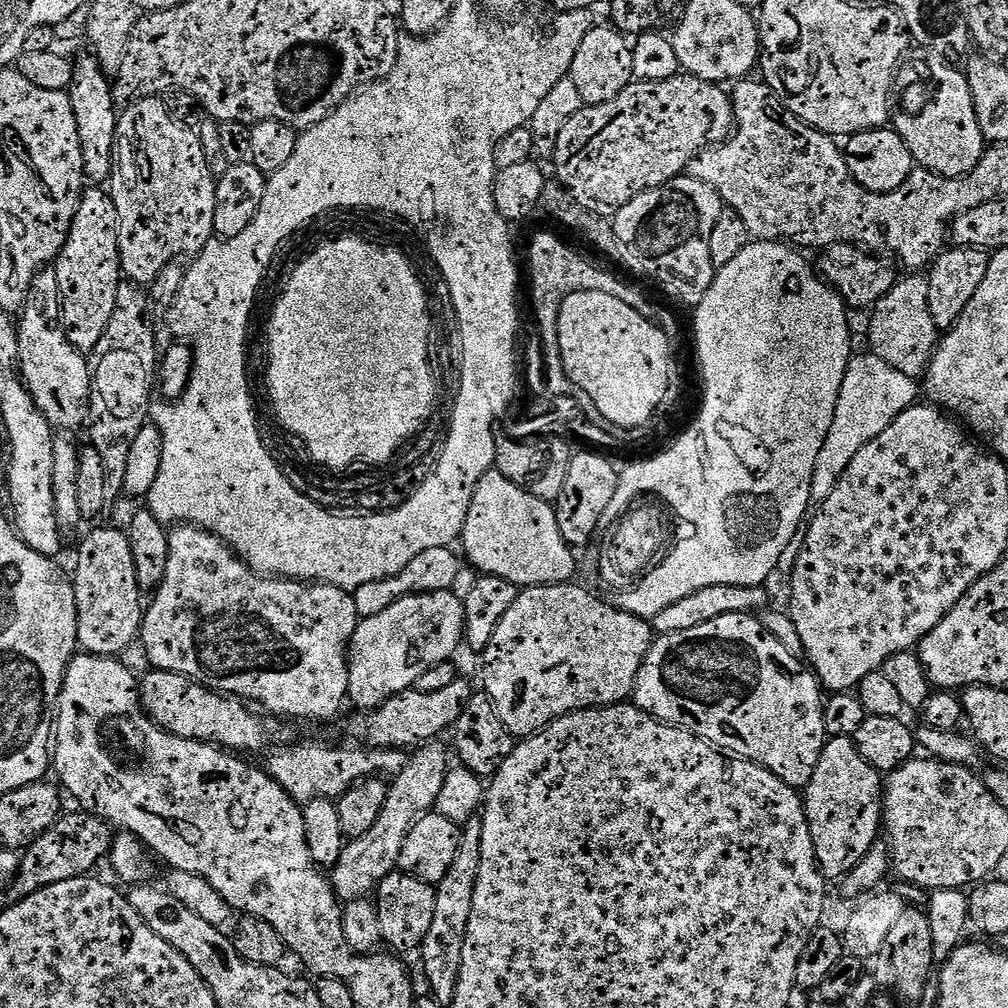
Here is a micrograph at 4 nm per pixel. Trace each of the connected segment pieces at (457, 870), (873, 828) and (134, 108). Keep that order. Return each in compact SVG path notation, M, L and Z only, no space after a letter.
M473 818L463 825L460 850L450 868L450 874L435 885L434 923L430 934L426 934L420 945L419 955L424 955L424 976L428 979L431 995L441 1006L451 1005L458 986L458 976L462 970L462 950L470 926L470 910L474 906L474 886L478 882L480 847L482 846L482 822Z
M833 736L825 743L814 778L810 778L808 787L802 792L816 863L825 881L843 881L877 843L884 819L885 787L881 771L859 753L853 737Z
M147 96L145 100L135 100L133 104L127 105L119 113L116 122L116 166L110 181L110 195L112 201L115 202L118 210L118 218L120 219L120 265L125 277L128 276L136 283L136 286L144 286L140 284L152 284L160 276L160 271L167 264L175 262L179 256L195 257L206 245L214 239L216 227L214 226L214 210L216 209L216 182L217 177L213 176L210 166L207 165L206 155L203 154L203 146L205 141L199 139L183 124L180 120L172 117L170 109L164 105L165 101L158 96Z

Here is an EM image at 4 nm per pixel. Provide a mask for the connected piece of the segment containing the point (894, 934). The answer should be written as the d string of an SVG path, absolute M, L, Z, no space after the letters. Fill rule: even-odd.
M905 907L904 913L882 942L882 950L872 964L872 975L877 985L891 993L897 1001L917 1002L926 990L929 977L933 975L934 965L934 935L930 930L928 913L919 907Z

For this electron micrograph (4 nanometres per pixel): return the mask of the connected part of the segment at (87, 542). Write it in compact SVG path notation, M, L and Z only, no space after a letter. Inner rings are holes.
M96 528L80 544L80 565L74 571L76 608L80 611L79 647L93 656L119 657L132 643L137 643L140 627L144 625L146 600L140 597L142 585L136 571L136 554L127 531L116 528Z

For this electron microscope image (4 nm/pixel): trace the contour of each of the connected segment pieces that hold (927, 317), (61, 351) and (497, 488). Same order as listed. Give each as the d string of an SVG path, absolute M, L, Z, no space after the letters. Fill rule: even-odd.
M908 274L908 277L897 279L896 285L871 309L872 321L868 324L868 344L871 355L882 358L889 366L894 366L906 378L919 381L927 377L932 355L936 352L938 329L933 316L930 315L930 286L927 279L920 274Z
M42 270L36 276L28 291L28 299L24 301L22 315L18 320L18 329L20 336L18 367L20 366L24 371L22 379L28 385L28 391L32 393L32 397L36 399L37 406L52 424L53 429L60 431L61 428L64 432L72 432L75 428L82 427L83 424L85 427L90 420L94 372L90 367L89 357L69 342L68 333L64 330L64 321L60 311L60 291L55 271Z
M487 472L478 482L462 537L467 563L484 576L496 576L521 589L542 584L563 584L576 572L573 549L558 530L558 518L551 503L539 500L527 487L504 478L500 472Z

